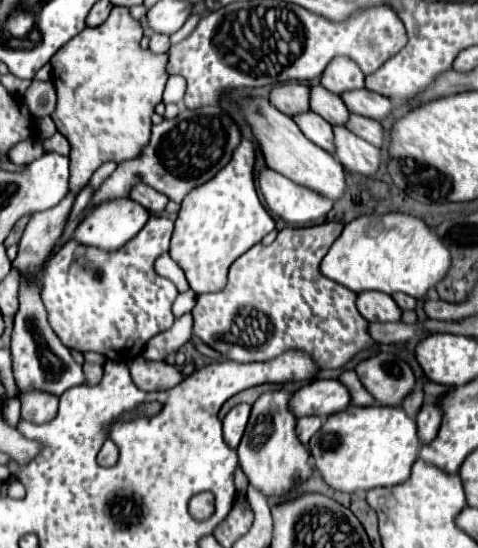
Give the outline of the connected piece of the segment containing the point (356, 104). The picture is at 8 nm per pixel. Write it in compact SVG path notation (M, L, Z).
M354 90L354 92L344 92L340 96L346 104L346 108L354 114L360 114L360 116L368 116L368 118L374 118L374 120L380 120L380 118L386 118L390 116L392 112L392 100L382 96L382 94L376 94L372 90Z

